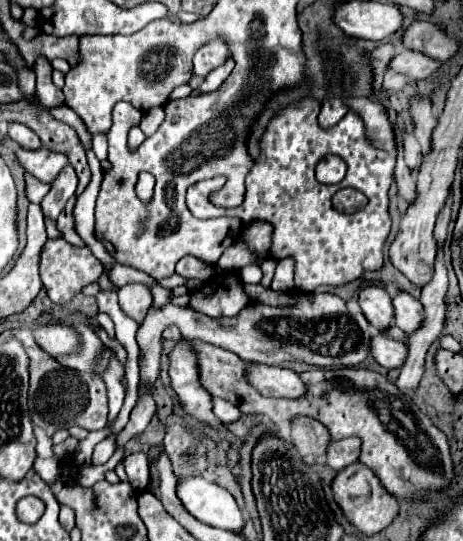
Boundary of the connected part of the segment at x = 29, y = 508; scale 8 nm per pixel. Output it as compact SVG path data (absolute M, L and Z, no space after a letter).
M27 496L21 502L17 502L17 516L21 522L35 524L41 518L41 500L35 496Z

